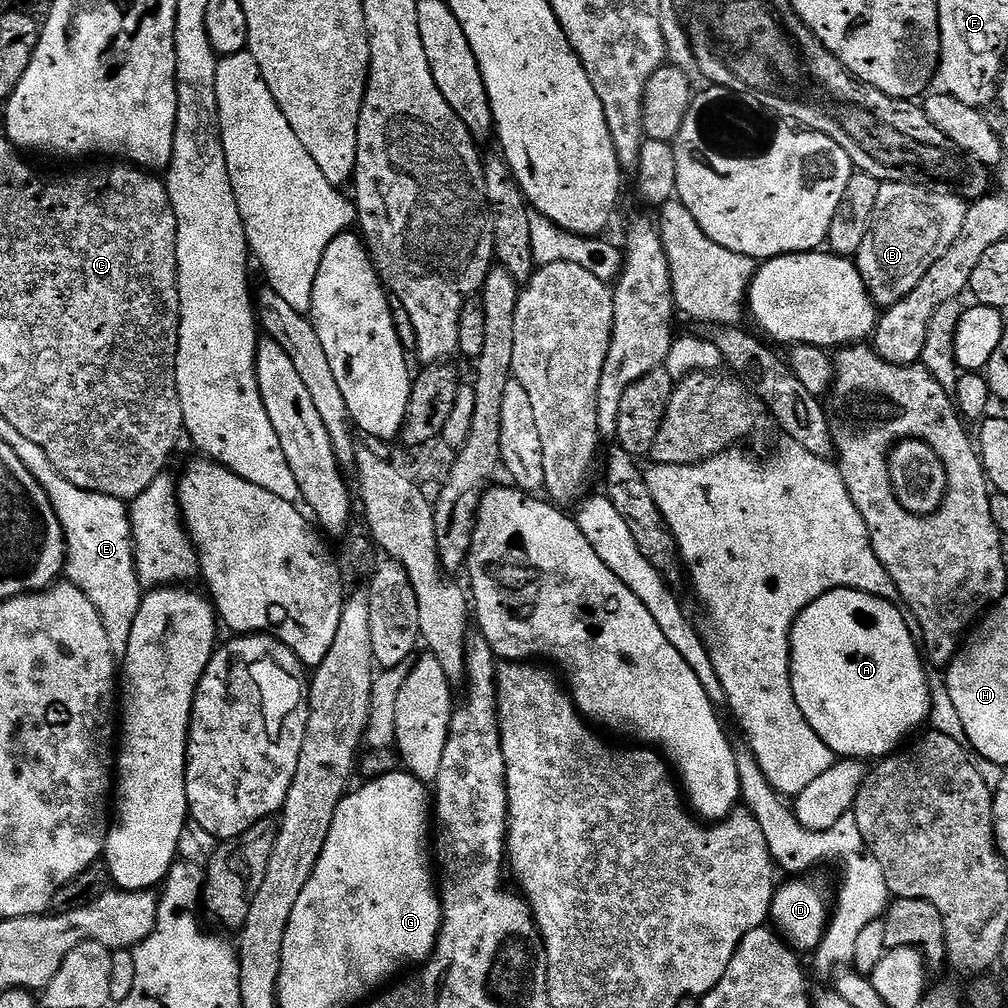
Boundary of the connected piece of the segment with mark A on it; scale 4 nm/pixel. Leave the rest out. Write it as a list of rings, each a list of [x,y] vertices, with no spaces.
[[[839,588],[810,602],[792,627],[794,698],[814,734],[818,734],[818,738],[830,746],[833,757],[861,762],[879,761],[893,755],[905,743],[903,740],[915,728],[923,729],[929,719],[932,690],[930,679],[924,673],[926,664],[905,613],[892,603],[891,599],[883,600],[868,592]]]

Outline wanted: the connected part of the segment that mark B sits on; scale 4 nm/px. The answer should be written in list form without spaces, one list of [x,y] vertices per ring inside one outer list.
[[[924,182],[881,183],[878,198],[874,198],[870,230],[866,230],[866,238],[854,257],[860,278],[877,309],[902,302],[902,298],[926,278],[930,266],[954,246],[954,238],[962,231],[969,201],[963,195],[955,196],[936,187],[940,186],[929,186]]]

